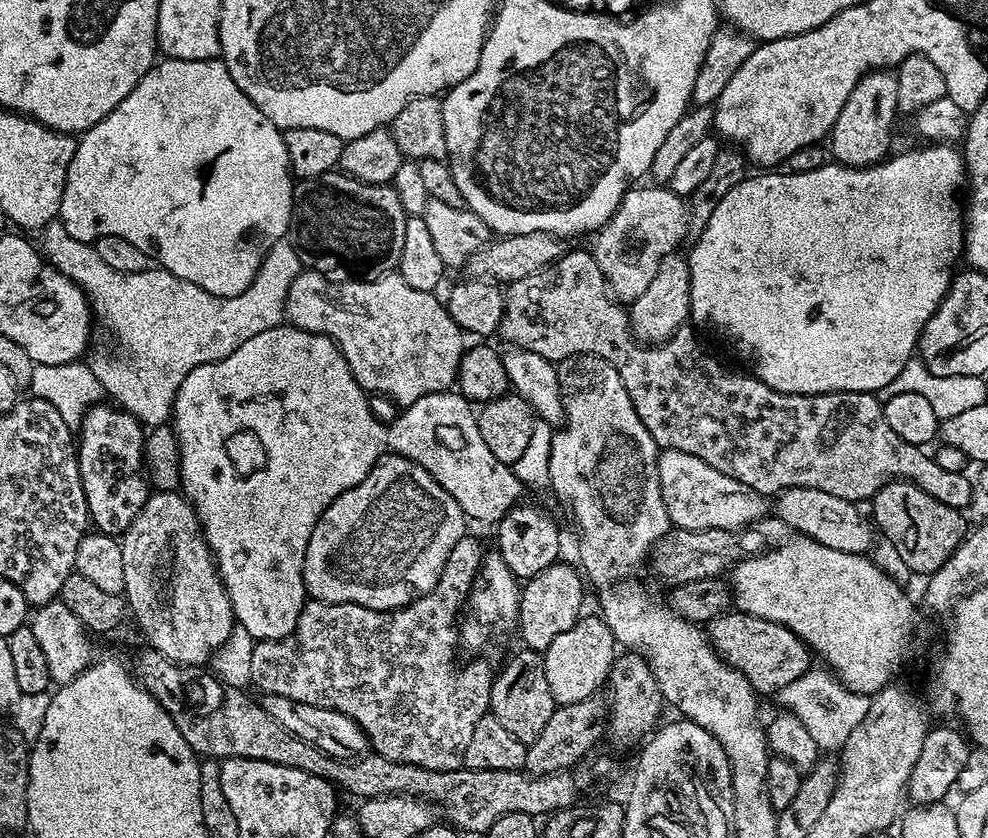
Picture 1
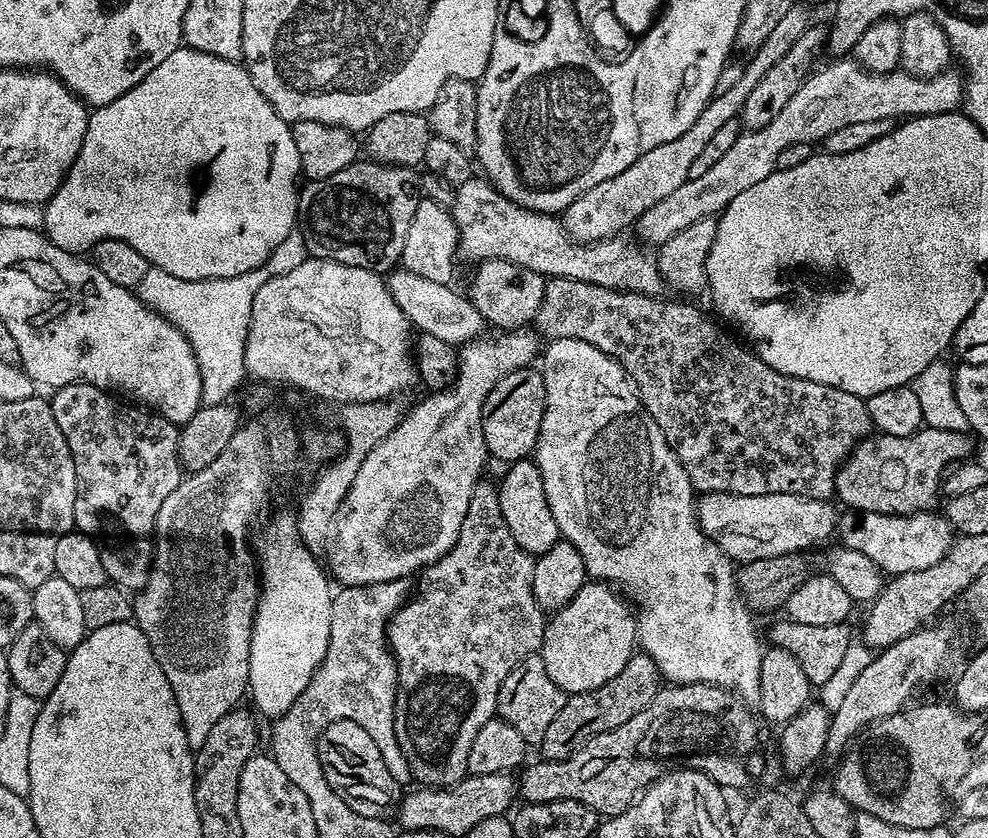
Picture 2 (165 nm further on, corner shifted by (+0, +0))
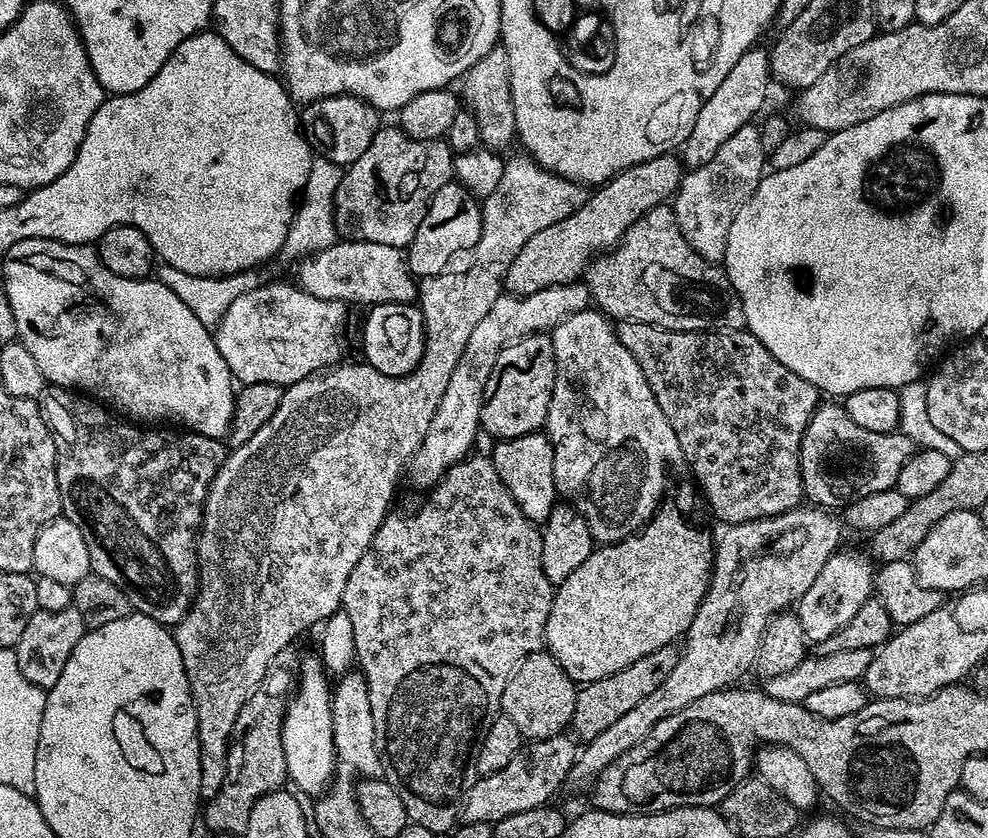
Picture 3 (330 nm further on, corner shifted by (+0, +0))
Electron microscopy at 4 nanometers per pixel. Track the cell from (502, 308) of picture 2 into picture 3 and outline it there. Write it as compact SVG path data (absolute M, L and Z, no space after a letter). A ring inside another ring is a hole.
M669 154L650 158L618 172L611 180L599 185L589 195L588 201L575 208L565 220L538 230L510 262L502 281L505 293L514 296L538 294L550 286L571 284L585 275L586 269L597 256L613 249L630 230L630 226L642 214L659 204L671 201L680 187L682 160L679 155Z

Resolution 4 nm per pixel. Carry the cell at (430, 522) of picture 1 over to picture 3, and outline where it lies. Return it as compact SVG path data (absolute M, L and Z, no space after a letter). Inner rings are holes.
M584 282L550 286L546 290L538 290L538 294L499 296L494 306L490 306L489 312L482 317L482 322L474 326L462 350L462 358L458 358L458 366L454 366L454 374L450 374L446 394L442 394L442 402L438 402L438 410L434 410L430 430L420 443L420 449L412 455L406 476L407 479L412 479L414 487L431 489L432 485L444 477L444 472L450 470L450 466L473 451L472 443L476 440L476 432L481 431L480 411L486 382L501 350L524 336L532 336L536 332L547 333L559 326L570 314L585 311L589 304L590 293Z

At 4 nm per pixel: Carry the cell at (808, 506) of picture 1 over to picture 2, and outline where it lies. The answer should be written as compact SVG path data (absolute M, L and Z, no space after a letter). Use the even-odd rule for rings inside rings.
M936 510L914 512L911 514L878 514L877 512L862 512L848 516L839 521L838 536L841 536L843 547L850 550L862 550L870 562L874 562L889 577L901 576L914 570L926 570L926 566L934 566L934 562L942 562L944 555L952 549L954 529L948 523L947 516Z

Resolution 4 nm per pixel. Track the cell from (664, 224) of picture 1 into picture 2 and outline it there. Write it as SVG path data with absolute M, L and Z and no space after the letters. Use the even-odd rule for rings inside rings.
M852 58L833 60L836 60L833 64L825 68L817 67L809 75L794 98L782 106L782 114L778 114L774 122L768 123L762 130L741 131L734 146L730 146L725 156L716 165L710 166L702 178L689 176L682 186L671 191L662 202L646 210L634 225L635 235L645 245L659 246L678 234L678 230L686 230L686 226L694 222L719 217L725 206L742 194L742 190L750 190L750 186L755 186L757 182L762 182L762 178L777 171L778 154L782 154L786 146L794 146L794 142L815 145L834 134L834 130L851 126L853 122L889 120L896 116L929 116L939 112L954 112L963 105L965 77L959 71L949 70L925 78L903 70L867 72Z

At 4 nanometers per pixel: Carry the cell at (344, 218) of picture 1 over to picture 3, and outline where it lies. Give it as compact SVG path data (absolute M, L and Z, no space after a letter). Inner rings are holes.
M381 126L374 134L374 142L370 142L370 147L362 153L362 158L343 169L338 190L332 199L337 233L345 240L378 242L382 246L407 249L414 234L418 234L418 226L422 226L422 218L426 218L426 210L434 194L438 194L438 190L453 179L453 155L447 139L415 140L405 134L399 126Z

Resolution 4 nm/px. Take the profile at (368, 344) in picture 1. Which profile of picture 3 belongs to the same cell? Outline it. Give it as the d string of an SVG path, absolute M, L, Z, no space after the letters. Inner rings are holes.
M264 282L259 288L238 294L216 325L218 354L226 358L226 366L241 385L270 382L287 386L341 359L344 319L349 309L341 301L314 298L314 294L292 284Z

